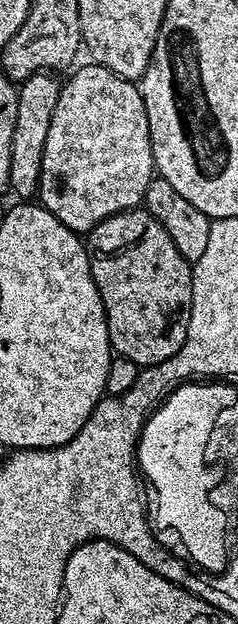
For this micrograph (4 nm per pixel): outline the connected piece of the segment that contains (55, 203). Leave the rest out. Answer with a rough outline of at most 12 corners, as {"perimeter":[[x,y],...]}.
{"perimeter":[[62,82],[38,204],[90,234],[157,170],[140,86]]}

